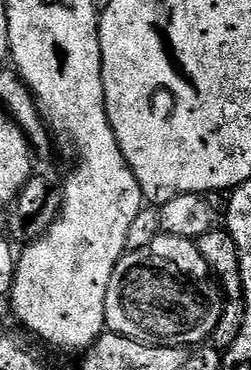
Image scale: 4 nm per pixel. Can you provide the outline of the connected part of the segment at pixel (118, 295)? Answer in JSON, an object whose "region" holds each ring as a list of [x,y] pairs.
{"region":[[[161,235],[150,243],[150,247],[125,252],[114,267],[114,275],[110,275],[110,287],[106,291],[104,324],[110,333],[135,338],[143,335],[153,342],[173,347],[196,347],[211,338],[219,317],[223,315],[224,302],[217,278],[203,258],[197,242],[191,237]]]}

